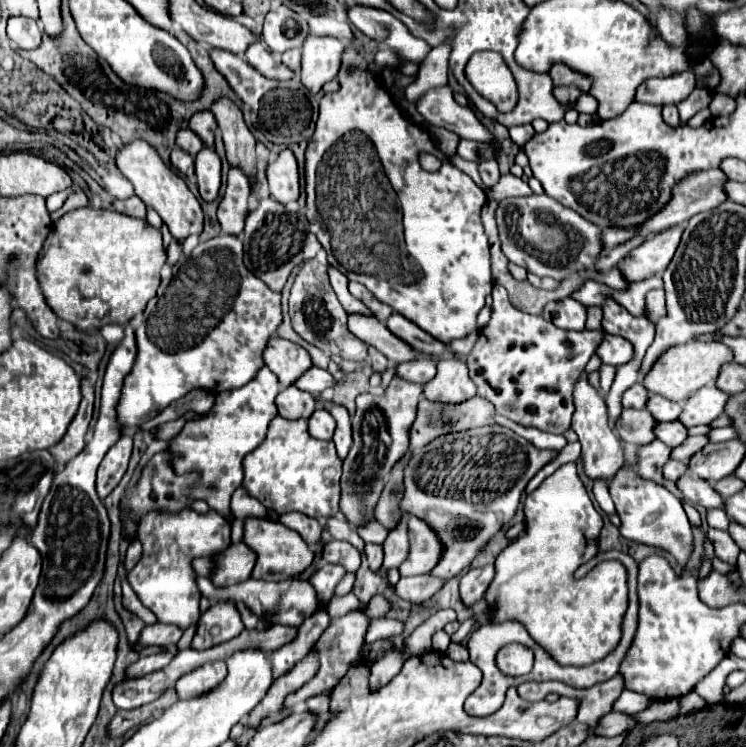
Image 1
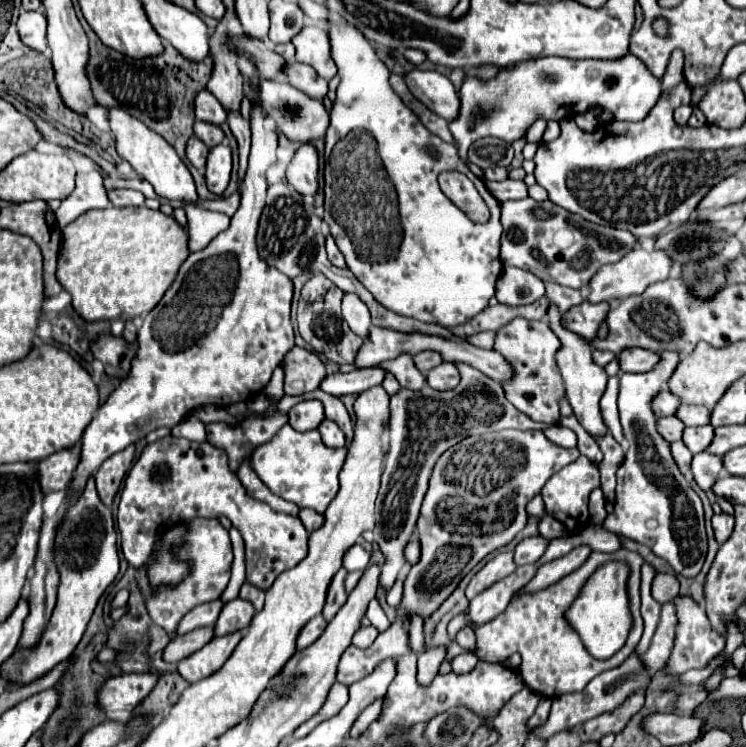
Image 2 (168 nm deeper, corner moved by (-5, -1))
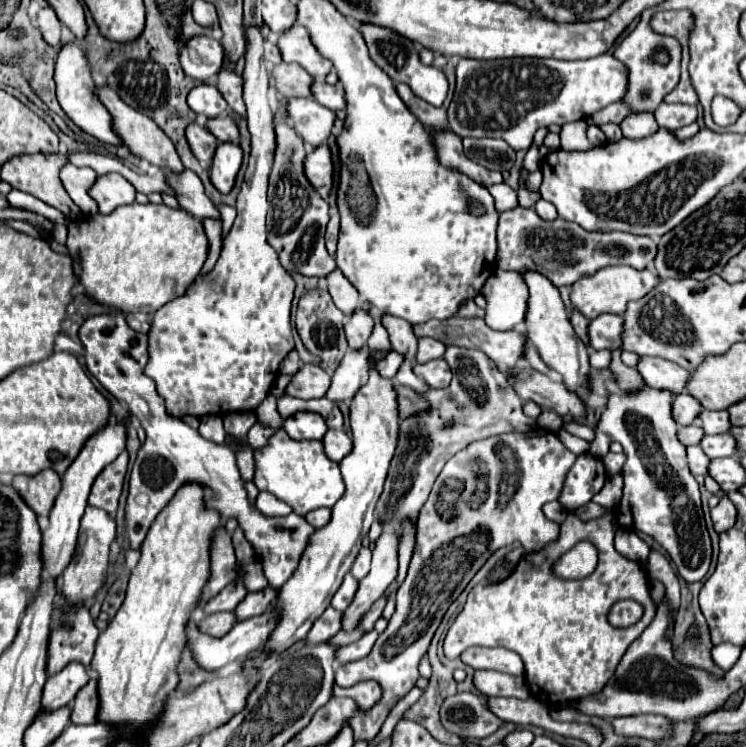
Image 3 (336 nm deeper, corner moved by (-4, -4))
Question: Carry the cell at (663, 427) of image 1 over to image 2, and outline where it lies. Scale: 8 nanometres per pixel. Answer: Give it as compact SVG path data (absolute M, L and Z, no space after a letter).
M703 425L703 427L685 427L683 429L683 443L691 453L701 453L707 443L711 443L713 427Z

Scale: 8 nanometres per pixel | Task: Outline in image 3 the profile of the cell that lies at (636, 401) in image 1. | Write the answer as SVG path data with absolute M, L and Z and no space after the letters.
M682 392L674 398L674 404L672 404L672 416L674 420L680 424L680 426L688 426L692 424L698 416L700 416L700 404L696 398L692 398L690 394Z

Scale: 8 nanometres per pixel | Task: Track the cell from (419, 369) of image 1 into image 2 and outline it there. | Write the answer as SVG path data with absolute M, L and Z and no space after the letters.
M423 351L423 353L415 355L415 357L413 357L413 361L415 361L415 367L417 367L423 375L427 375L433 367L437 367L437 365L441 365L441 363L443 363L441 355L439 355L439 353L435 353L435 351Z

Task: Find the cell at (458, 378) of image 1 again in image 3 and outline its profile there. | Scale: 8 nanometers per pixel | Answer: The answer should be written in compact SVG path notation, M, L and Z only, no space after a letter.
M436 358L424 364L414 364L414 374L424 378L426 384L430 384L430 388L446 388L450 386L452 380L450 368L444 358Z

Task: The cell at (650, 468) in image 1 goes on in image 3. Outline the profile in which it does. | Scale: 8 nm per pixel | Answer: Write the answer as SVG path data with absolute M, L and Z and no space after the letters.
M700 446L688 448L688 466L694 476L708 474L708 464L710 464L710 458L704 454L704 450Z

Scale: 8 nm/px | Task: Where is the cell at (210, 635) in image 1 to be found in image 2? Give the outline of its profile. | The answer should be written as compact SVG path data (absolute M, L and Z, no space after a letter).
M237 597L237 599L223 605L223 609L217 617L217 623L213 627L213 635L223 637L223 635L229 635L229 633L247 629L253 615L255 615L253 605L249 601L243 601L243 599Z

